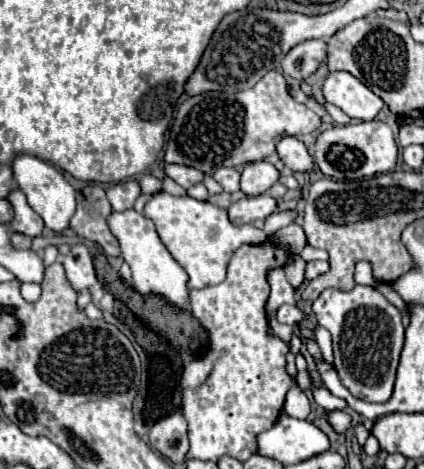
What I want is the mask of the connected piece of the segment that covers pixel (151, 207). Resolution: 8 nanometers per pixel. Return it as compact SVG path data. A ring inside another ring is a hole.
M159 191L147 201L143 215L155 223L155 229L163 245L173 255L173 259L187 271L191 289L203 289L221 283L225 279L227 263L235 253L235 249L239 249L245 243L259 245L265 243L267 239L267 235L261 229L253 225L237 227L229 221L225 209L209 201L197 201L189 195L173 197L165 191Z

